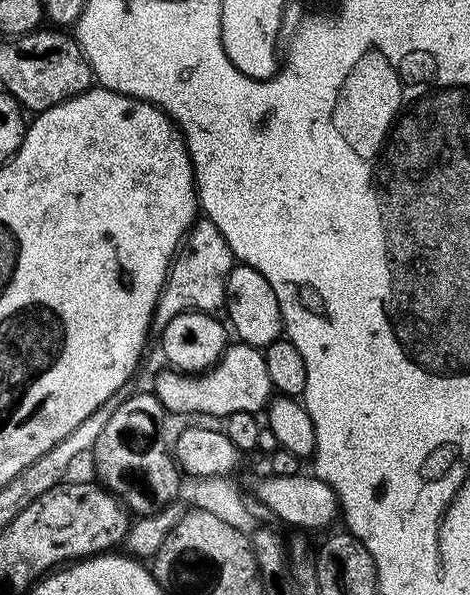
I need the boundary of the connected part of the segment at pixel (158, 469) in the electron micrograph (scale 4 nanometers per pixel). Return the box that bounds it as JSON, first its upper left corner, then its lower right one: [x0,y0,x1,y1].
[92,391,184,517]

